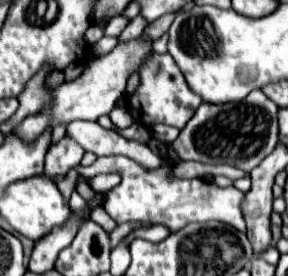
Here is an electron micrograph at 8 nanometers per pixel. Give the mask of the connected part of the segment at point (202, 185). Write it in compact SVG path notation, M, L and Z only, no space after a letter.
M113 156L113 158L97 158L91 166L79 168L81 176L93 174L107 174L107 172L121 172L121 184L107 192L105 198L105 212L117 222L141 222L141 224L163 224L173 232L181 230L189 222L209 222L219 220L229 226L239 228L245 232L245 220L241 214L241 202L245 194L235 186L219 188L207 180L177 180L173 178L173 166L163 160L163 164L155 170L147 170L145 166L129 160L127 156Z

